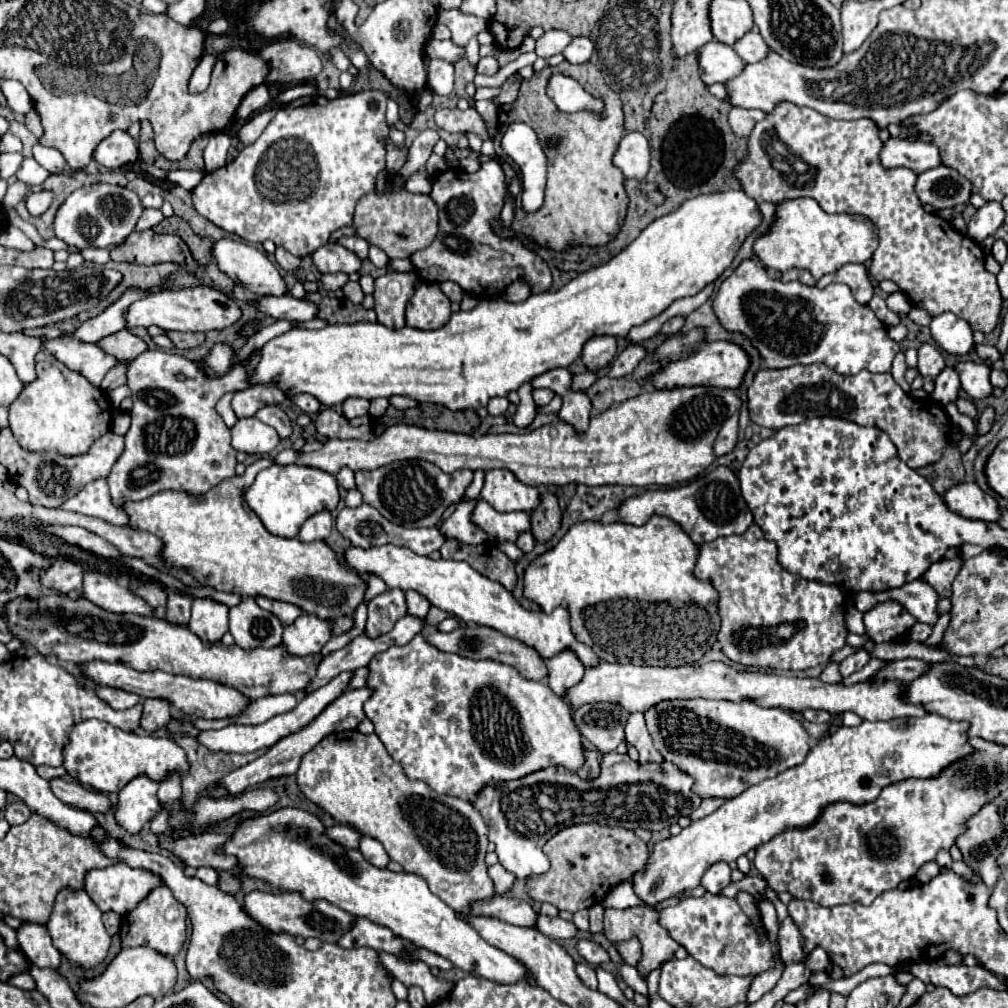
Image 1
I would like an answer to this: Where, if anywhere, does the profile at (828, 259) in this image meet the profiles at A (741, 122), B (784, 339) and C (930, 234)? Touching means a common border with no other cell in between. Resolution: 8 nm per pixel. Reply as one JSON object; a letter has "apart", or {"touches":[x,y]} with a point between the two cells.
{"A":"apart","B":{"touches":[762,265]},"C":{"touches":[839,213]}}

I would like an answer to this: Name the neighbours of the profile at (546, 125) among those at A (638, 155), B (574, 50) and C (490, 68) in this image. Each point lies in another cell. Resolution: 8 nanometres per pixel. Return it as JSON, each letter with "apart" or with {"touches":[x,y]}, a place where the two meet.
{"A":{"touches":[613,155]},"B":{"touches":[576,64]},"C":"apart"}

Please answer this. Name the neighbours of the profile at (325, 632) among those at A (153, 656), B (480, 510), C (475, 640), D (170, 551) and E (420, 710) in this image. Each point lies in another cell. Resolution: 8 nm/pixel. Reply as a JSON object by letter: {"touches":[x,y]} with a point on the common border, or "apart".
{"A":{"touches":[297,654]},"B":"apart","C":"apart","D":{"touches":[318,616]},"E":"apart"}

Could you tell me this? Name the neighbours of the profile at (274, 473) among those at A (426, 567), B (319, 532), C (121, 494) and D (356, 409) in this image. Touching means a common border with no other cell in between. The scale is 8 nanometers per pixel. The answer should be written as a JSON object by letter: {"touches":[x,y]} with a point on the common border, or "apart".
{"A":"apart","B":{"touches":[309,516]},"C":"apart","D":"apart"}

